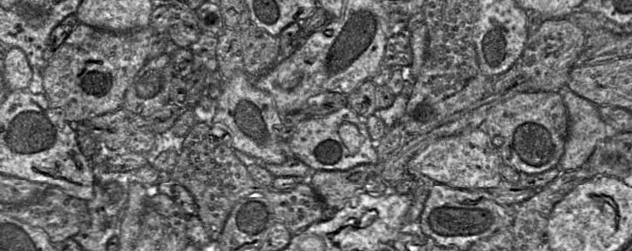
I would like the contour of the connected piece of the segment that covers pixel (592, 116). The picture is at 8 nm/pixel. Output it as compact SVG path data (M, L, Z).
M567 88L562 90L562 97L569 118L564 153L558 163L558 168L564 172L582 167L596 145L610 135L608 126L600 117L598 106Z

